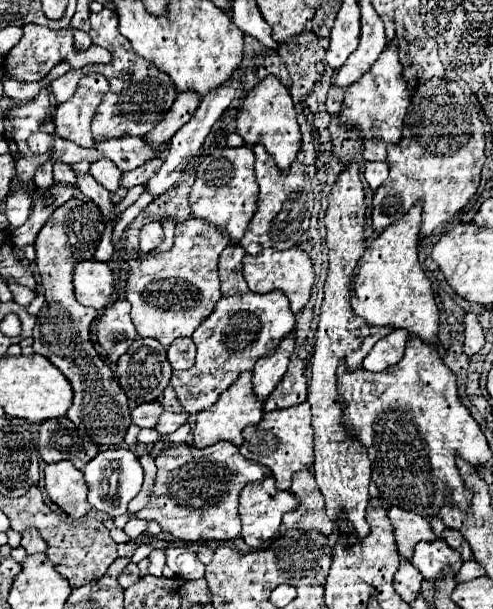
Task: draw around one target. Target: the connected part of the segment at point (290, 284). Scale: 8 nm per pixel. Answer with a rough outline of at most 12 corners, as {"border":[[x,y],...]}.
{"border":[[299,247],[243,257],[255,293],[283,291],[291,311],[309,301],[315,275]]}

